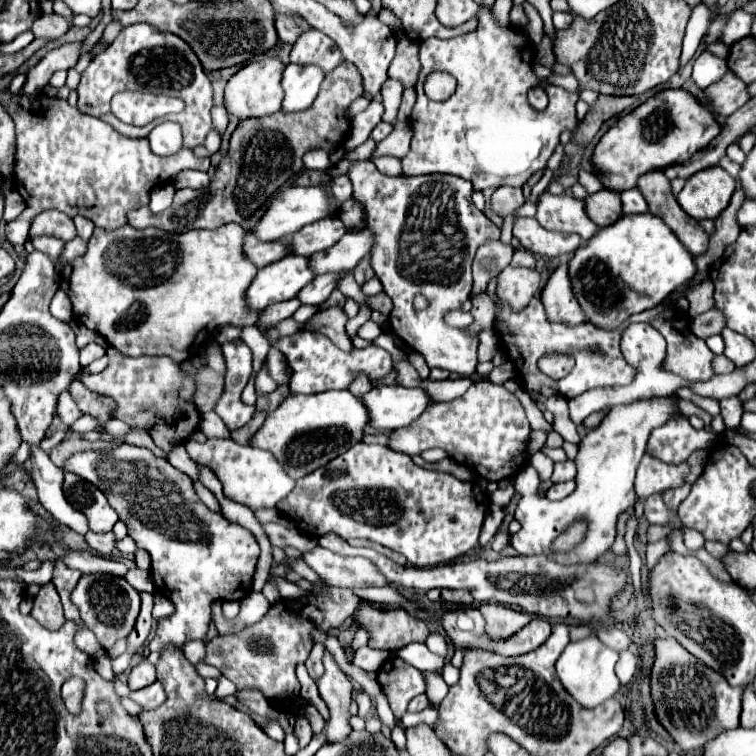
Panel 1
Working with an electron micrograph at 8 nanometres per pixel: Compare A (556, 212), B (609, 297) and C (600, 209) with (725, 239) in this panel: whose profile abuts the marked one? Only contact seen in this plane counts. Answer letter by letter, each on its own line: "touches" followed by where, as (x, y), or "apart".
A: apart
B: touches (694, 264)
C: apart

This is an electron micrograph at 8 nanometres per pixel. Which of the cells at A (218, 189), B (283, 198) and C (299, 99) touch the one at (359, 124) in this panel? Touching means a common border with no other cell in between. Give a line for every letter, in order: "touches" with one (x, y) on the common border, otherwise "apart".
A: touches (347, 133)
B: apart
C: apart

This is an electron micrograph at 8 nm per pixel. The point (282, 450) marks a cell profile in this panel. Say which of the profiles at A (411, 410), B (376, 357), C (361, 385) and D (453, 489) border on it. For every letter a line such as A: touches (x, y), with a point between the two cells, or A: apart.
A: touches (367, 413)
B: touches (318, 392)
C: touches (353, 393)
D: touches (329, 461)

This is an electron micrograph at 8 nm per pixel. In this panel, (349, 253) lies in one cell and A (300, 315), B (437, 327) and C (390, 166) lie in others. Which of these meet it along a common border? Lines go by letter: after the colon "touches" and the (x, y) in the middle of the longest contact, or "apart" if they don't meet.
A: apart
B: touches (371, 236)
C: apart

